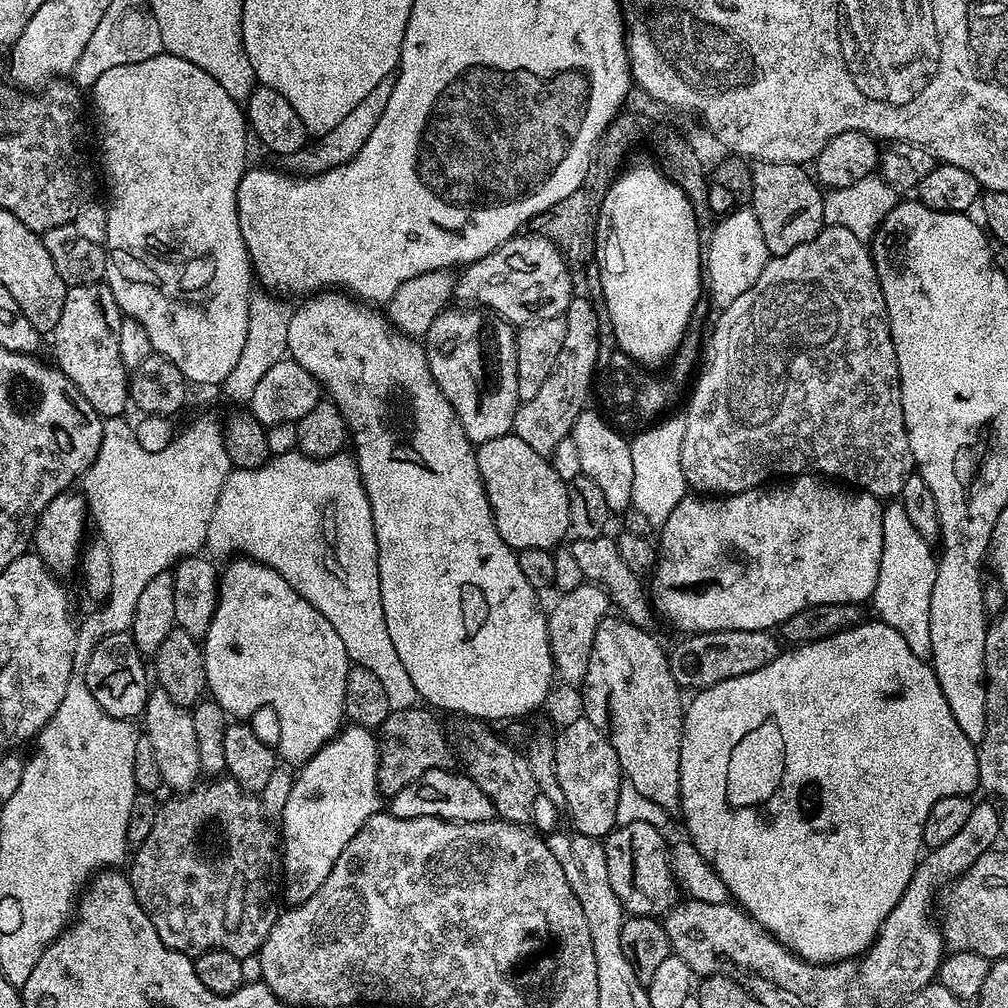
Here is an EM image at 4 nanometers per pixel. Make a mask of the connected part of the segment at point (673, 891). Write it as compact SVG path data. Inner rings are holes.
M648 821L630 822L614 828L603 841L606 868L610 886L623 905L633 916L663 917L678 903L678 885L672 875L669 849L664 849L661 829Z

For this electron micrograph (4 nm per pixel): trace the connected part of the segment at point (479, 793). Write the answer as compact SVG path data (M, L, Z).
M435 768L422 778L402 786L398 794L390 797L390 811L398 818L426 818L437 816L440 820L457 820L460 824L486 822L493 819L492 803L488 795L463 771Z

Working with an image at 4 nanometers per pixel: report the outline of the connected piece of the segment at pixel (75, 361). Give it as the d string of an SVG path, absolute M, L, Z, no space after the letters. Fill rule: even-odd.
M107 283L87 284L86 286L74 286L69 288L66 294L66 302L62 306L62 318L58 318L58 326L54 329L54 337L56 336L56 360L54 359L55 367L66 374L66 378L70 378L70 382L74 382L74 386L78 386L78 390L82 390L82 394L86 398L86 402L90 402L90 406L94 406L96 413L102 418L110 416L124 416L126 410L124 407L129 407L130 404L130 372L125 368L122 362L122 350L118 350L118 334L120 333L120 322L122 313L118 302L114 298L114 294L108 288Z

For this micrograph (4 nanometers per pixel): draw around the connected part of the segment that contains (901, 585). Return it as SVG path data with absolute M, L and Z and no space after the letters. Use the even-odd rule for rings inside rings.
M899 501L887 503L883 512L883 552L872 603L877 610L877 617L898 630L910 650L924 659L932 652L930 606L934 603L934 586L939 570L937 559L935 562L929 547L931 545L914 530Z

